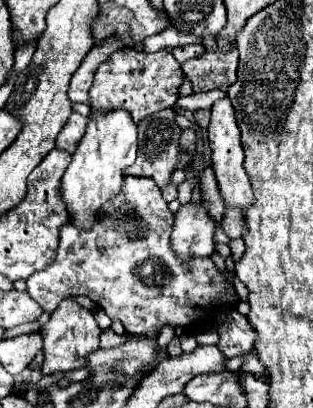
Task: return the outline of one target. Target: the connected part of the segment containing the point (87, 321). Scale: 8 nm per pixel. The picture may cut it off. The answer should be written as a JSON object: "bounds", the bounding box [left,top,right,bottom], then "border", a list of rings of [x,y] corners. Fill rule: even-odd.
{"bounds":[40,299,100,375],"border":[[[64,299],[58,309],[50,315],[48,323],[40,329],[44,339],[44,363],[42,375],[66,373],[72,369],[80,369],[86,365],[86,355],[100,345],[100,327],[90,309],[78,305],[74,299]]]}

